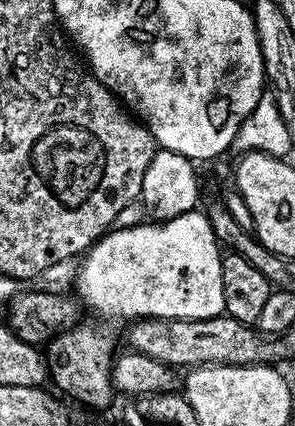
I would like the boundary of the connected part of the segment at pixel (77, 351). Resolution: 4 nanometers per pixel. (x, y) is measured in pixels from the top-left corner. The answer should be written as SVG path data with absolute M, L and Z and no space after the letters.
M86 322L59 333L50 341L45 352L50 383L55 383L64 397L76 396L81 403L88 404L91 408L105 407L111 400L111 394L113 395L113 385L109 379L109 358L107 360L110 352L110 342L105 337L98 336Z

